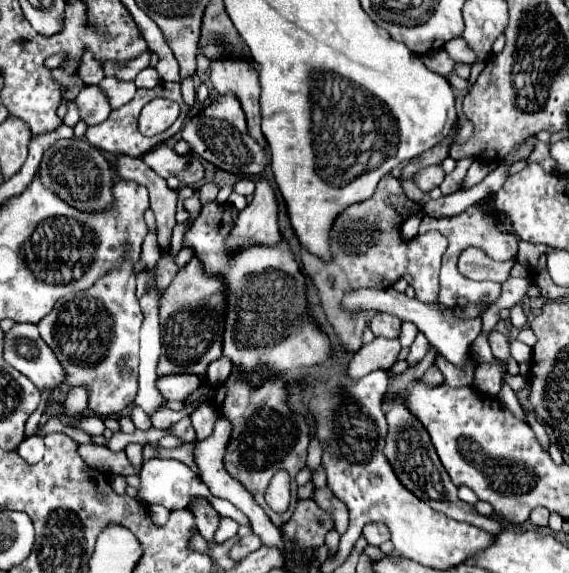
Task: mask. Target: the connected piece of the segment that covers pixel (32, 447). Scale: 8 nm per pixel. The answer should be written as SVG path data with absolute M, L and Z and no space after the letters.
M41 436L25 438L25 440L19 444L19 448L17 448L19 456L21 456L25 462L39 462L39 460L43 458L43 450L45 450L45 446L43 446L43 438L41 438Z

